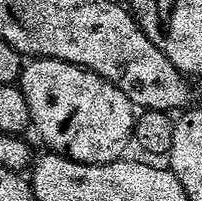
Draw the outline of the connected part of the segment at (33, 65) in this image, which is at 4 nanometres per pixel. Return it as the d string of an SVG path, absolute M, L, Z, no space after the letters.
M33 59L23 65L18 81L18 89L24 96L27 119L36 127L38 135L53 153L68 157L75 163L85 166L97 164L115 164L125 155L124 147L132 140L134 123L133 105L112 84L93 72L86 72L77 64L67 64L61 60Z

